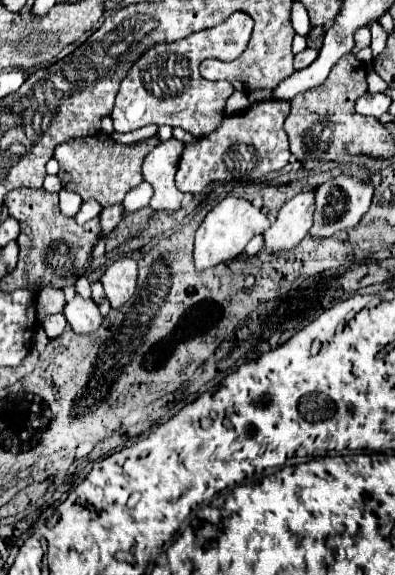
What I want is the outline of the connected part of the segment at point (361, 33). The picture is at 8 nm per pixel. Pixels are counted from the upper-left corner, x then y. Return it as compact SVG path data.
M359 29L359 31L357 31L357 37L355 37L355 46L351 52L355 55L360 50L365 49L365 47L369 47L369 41L371 41L369 29Z

